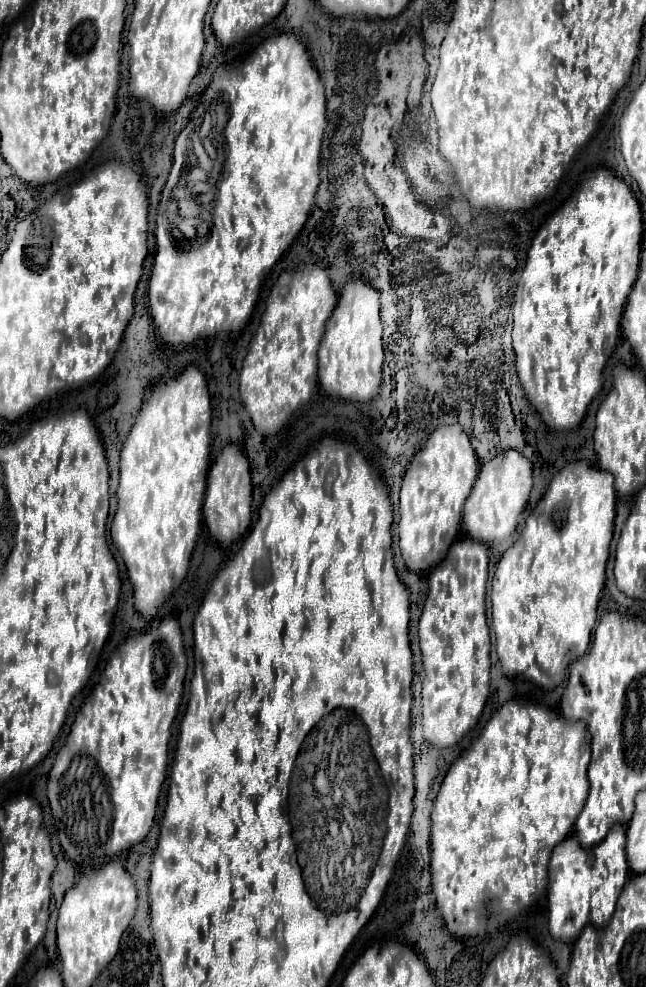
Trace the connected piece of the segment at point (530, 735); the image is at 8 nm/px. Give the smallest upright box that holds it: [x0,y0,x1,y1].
[431,699,591,937]

